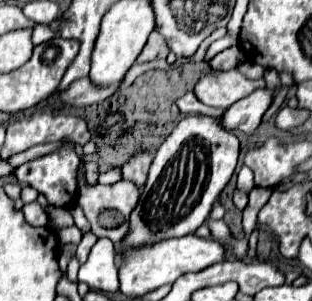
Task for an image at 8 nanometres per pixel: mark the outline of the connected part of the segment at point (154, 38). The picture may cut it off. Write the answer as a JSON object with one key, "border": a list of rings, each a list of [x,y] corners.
{"border":[[[153,31],[153,33],[149,35],[149,41],[147,41],[147,45],[143,47],[141,55],[137,57],[137,63],[147,63],[147,61],[153,61],[153,59],[165,59],[167,53],[169,53],[167,43],[163,41],[163,37],[159,37],[157,31]]]}

